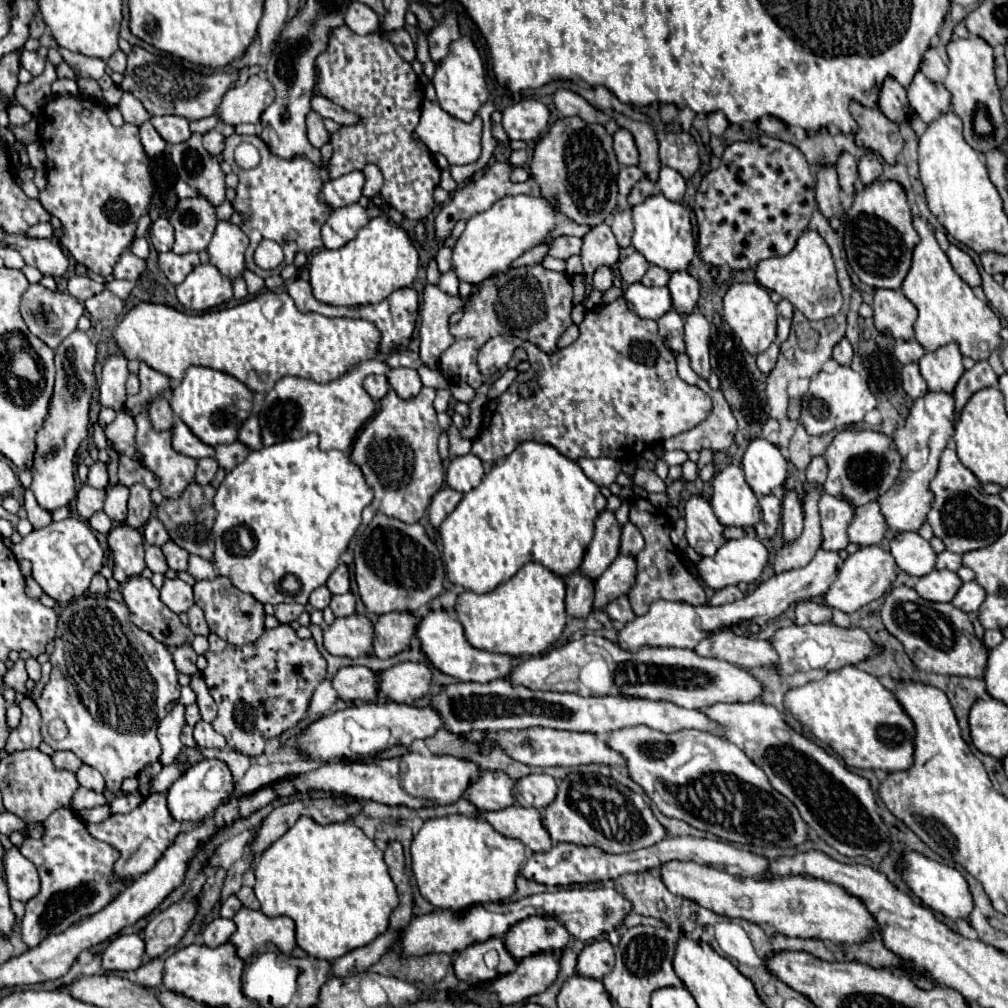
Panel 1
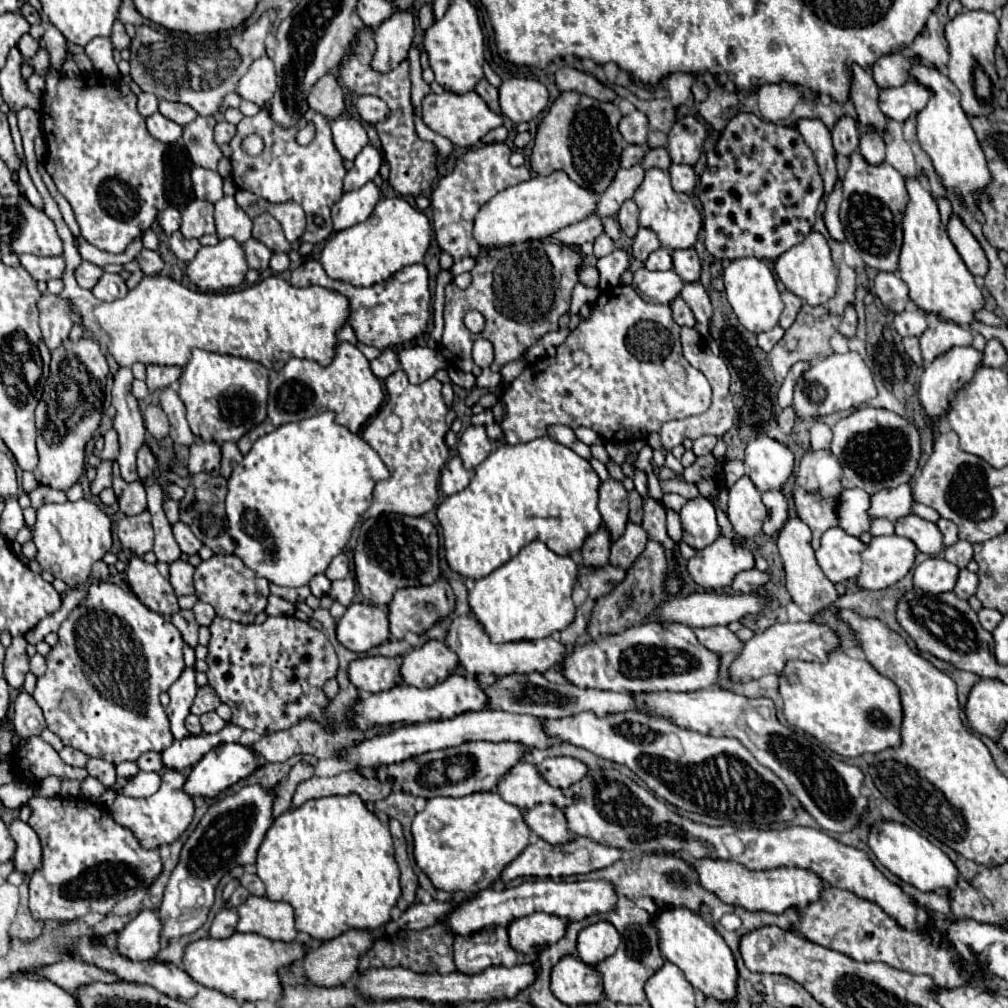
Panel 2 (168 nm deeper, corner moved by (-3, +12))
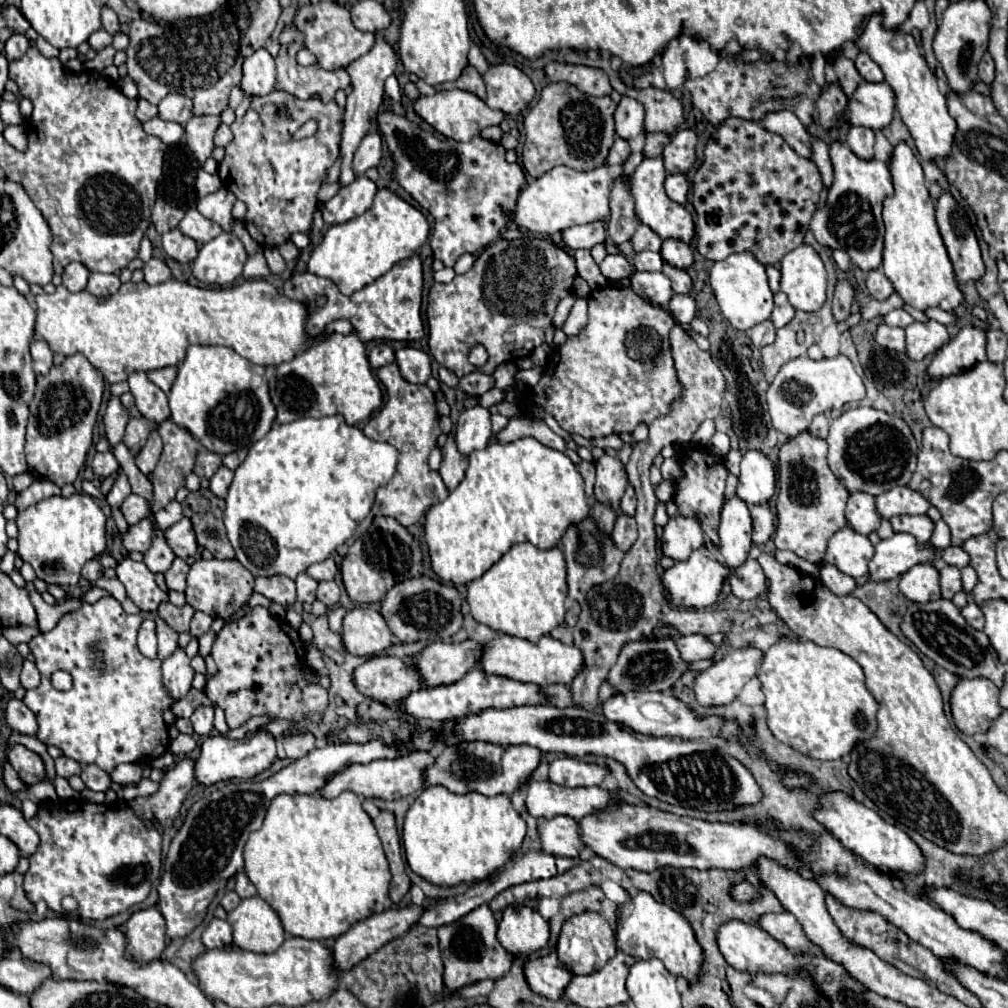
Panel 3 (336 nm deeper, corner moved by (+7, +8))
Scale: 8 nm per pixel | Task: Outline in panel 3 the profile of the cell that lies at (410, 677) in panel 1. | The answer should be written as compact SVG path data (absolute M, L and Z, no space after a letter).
M465 640L459 644L433 642L417 658L415 668L427 686L453 684L481 662L483 644Z

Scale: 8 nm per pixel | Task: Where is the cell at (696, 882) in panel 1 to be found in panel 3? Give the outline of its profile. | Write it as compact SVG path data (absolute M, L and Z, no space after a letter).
M739 882L731 888L731 894L735 896L735 900L739 902L745 902L745 900L753 900L757 896L757 888L749 882Z

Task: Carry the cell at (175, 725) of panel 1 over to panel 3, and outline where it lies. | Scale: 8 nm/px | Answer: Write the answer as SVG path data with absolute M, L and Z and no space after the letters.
M177 648L169 658L163 660L163 682L171 694L171 698L179 700L191 690L191 680L195 676L195 670L191 668L191 658L185 654L183 648Z

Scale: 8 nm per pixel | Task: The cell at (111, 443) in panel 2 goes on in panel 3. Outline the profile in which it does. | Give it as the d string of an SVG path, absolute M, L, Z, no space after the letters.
M111 396L105 416L103 416L103 424L105 424L105 432L107 432L107 440L111 442L111 446L115 446L117 442L123 440L125 434L125 426L129 420L129 412L127 408L121 404L119 396Z

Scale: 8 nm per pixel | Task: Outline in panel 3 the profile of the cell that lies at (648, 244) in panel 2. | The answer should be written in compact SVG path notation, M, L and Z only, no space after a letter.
M641 224L641 226L635 230L633 238L631 238L631 244L633 244L633 250L635 250L635 252L643 252L643 250L659 252L659 250L661 250L661 242L663 242L663 240L661 240L649 226L645 226L645 224Z

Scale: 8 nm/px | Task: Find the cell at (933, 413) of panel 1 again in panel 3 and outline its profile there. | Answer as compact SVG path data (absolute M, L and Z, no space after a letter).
M977 326L961 328L959 334L937 352L937 356L929 366L929 374L941 378L987 360L985 342L987 342L987 334L983 328Z

